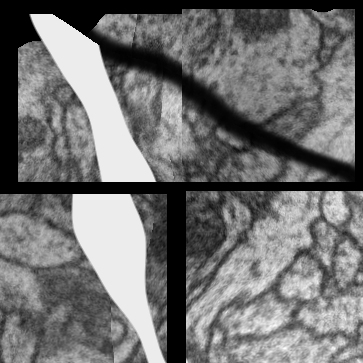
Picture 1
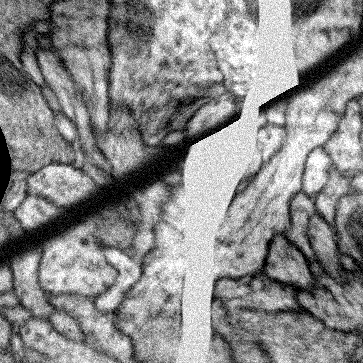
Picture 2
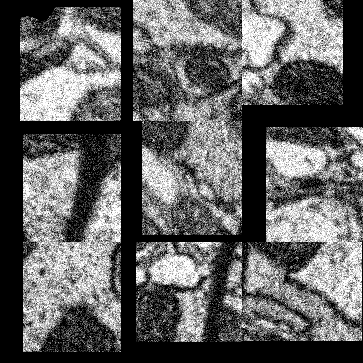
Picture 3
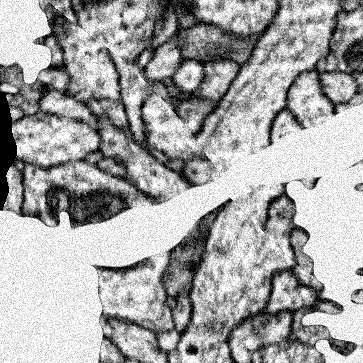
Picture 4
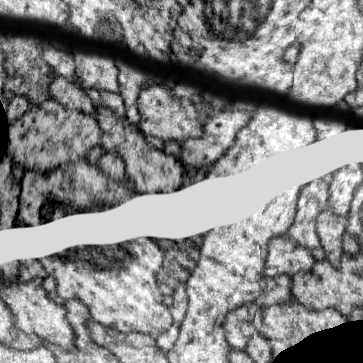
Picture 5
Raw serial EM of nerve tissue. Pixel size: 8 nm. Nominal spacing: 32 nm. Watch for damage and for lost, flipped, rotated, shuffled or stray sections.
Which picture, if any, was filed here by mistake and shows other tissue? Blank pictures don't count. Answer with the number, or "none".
3

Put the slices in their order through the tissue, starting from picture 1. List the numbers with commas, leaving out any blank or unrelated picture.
1, 2, 5, 4

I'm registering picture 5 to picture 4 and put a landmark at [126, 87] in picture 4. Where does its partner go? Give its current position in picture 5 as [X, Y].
[125, 82]

